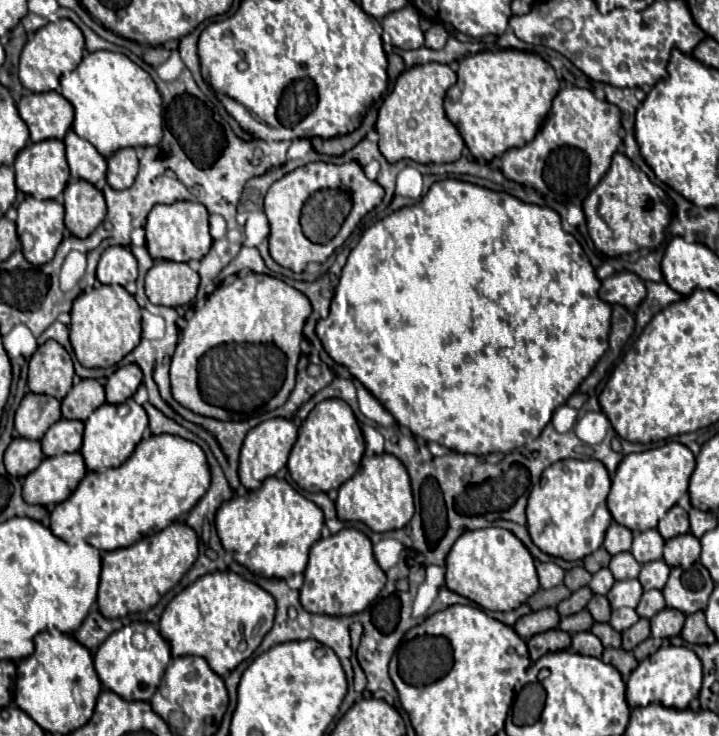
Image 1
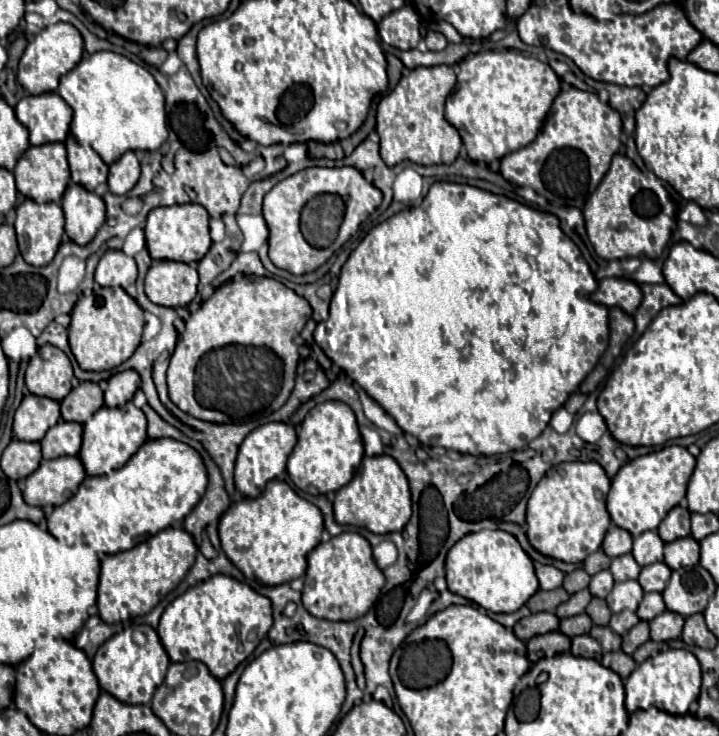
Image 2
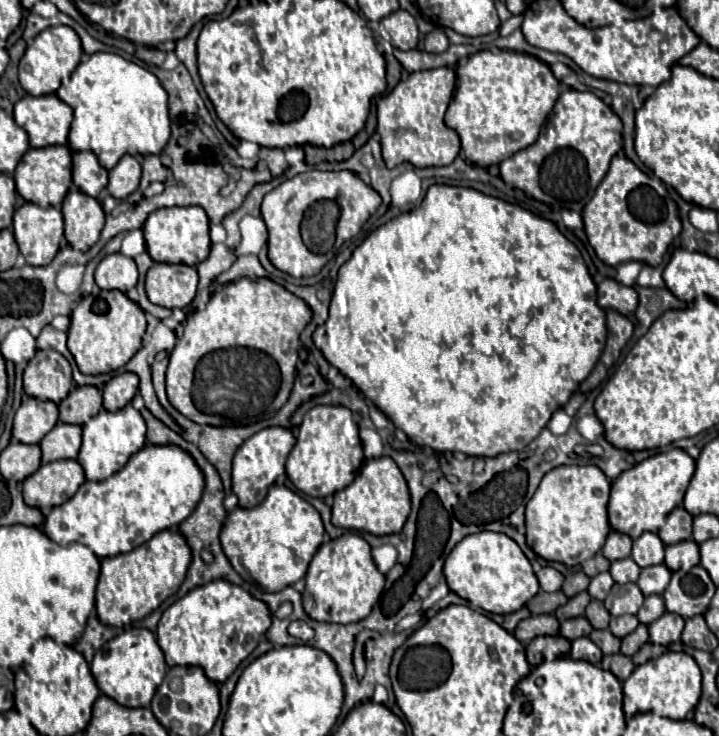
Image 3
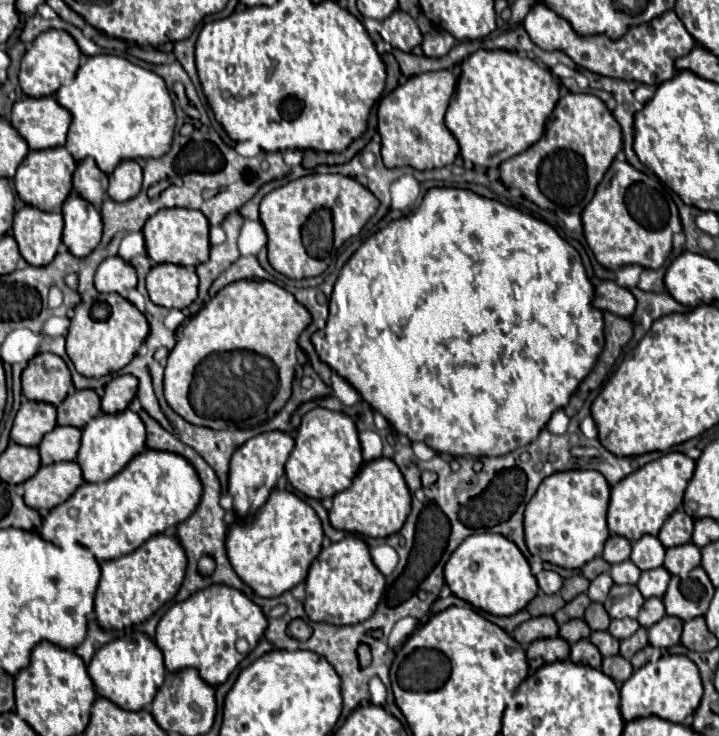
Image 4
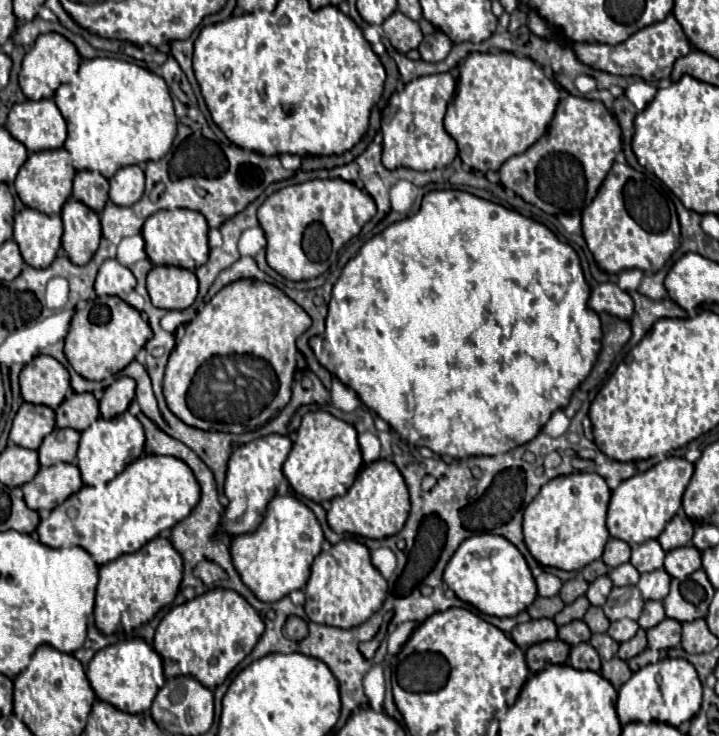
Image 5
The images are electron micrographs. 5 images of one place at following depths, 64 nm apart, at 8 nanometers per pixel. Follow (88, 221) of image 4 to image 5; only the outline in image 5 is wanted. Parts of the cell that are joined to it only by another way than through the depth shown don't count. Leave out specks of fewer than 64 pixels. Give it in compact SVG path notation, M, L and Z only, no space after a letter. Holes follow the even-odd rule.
M70 198L62 208L62 222L62 248L66 256L72 260L72 264L84 266L94 256L100 242L98 214L82 202Z

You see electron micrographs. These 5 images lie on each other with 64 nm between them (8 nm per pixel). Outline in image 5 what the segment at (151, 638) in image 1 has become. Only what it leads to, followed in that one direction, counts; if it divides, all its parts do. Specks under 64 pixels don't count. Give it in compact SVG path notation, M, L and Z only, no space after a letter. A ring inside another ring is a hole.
M140 638L126 640L126 642L120 642L120 644L114 644L114 646L108 646L96 652L88 664L86 676L98 700L104 700L112 704L114 708L128 712L128 714L146 712L156 692L166 682L166 676L162 670L162 658L150 644L146 644Z

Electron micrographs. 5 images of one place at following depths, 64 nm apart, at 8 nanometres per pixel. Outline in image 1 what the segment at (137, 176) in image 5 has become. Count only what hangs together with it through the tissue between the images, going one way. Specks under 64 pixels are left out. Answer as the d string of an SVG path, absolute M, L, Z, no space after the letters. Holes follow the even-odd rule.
M122 148L108 158L108 184L114 190L126 190L138 174L138 158L134 148Z

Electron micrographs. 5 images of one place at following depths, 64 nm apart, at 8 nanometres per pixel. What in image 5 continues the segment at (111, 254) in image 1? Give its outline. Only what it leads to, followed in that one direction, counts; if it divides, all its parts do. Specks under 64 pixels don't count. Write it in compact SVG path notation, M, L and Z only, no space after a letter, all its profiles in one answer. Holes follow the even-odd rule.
M104 260L98 270L94 290L98 296L118 296L124 300L128 292L134 290L134 286L136 278L130 268L122 266L118 260Z

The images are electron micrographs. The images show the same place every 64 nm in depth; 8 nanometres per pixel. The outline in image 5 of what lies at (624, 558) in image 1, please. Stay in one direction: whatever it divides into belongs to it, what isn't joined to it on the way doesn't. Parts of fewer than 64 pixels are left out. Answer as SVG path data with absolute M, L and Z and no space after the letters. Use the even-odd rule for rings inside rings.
M630 562L618 566L618 568L612 568L610 570L610 580L614 582L614 586L628 586L628 584L638 584L638 578L640 574L636 572L636 568L632 568Z

